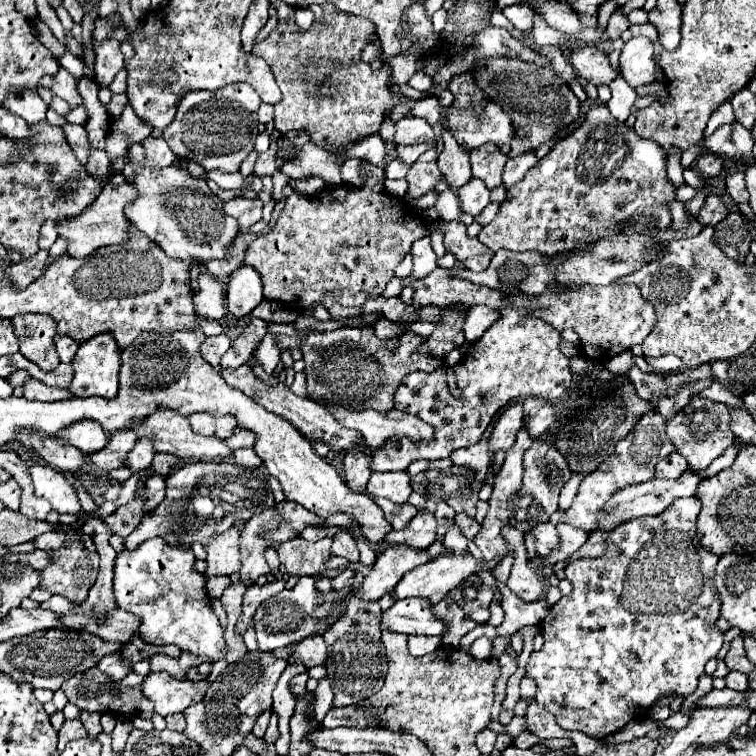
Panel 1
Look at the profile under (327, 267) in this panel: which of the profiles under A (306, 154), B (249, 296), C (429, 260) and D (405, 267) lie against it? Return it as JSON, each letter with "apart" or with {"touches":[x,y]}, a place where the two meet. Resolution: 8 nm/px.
{"A":{"touches":[333,185]},"B":{"touches":[259,275]},"C":{"touches":[417,240]},"D":{"touches":[399,263]}}

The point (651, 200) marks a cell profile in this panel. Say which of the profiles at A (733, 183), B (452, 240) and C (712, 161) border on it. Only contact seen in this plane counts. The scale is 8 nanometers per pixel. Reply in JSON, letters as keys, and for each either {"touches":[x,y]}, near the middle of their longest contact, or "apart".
{"A":"apart","B":{"touches":[485,245]},"C":"apart"}

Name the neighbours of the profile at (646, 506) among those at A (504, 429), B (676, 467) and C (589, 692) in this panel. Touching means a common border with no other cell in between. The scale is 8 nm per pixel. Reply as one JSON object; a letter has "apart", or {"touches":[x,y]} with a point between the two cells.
{"A":"apart","B":{"touches":[670,479]},"C":{"touches":[651,515]}}

